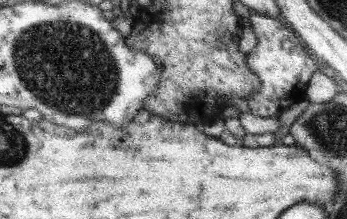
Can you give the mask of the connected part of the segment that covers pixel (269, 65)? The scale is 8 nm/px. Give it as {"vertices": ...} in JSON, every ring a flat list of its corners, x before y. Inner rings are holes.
{"vertices":[[261,16,248,18,249,24,256,36,257,44,247,54,247,68,257,77,258,87,244,99,249,112,261,118,280,115,286,108,303,98,305,86,311,74,317,70,315,62,299,44,292,29,287,29,278,20]]}

